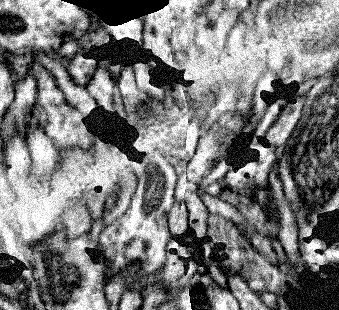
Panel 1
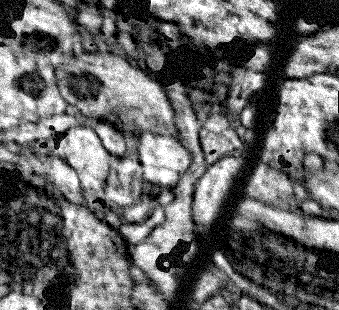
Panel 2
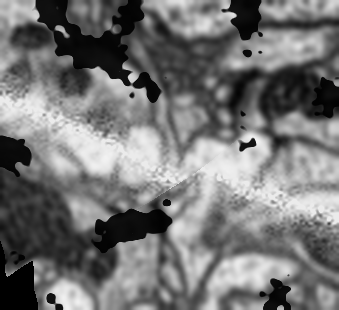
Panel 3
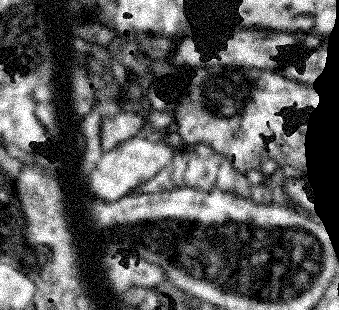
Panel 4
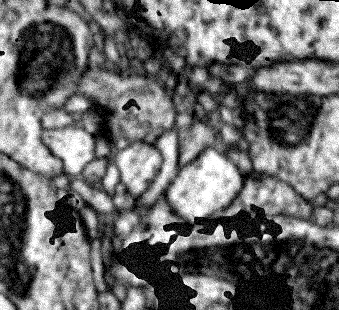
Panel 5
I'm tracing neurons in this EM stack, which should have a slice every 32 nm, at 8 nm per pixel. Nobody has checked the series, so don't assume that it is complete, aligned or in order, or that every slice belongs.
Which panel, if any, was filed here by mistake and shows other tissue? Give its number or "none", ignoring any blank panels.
1

